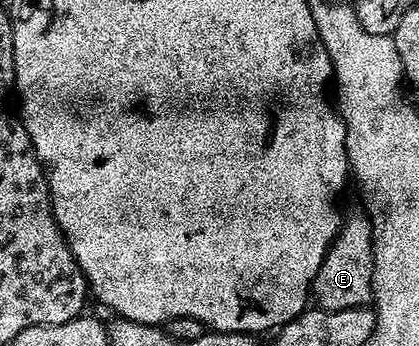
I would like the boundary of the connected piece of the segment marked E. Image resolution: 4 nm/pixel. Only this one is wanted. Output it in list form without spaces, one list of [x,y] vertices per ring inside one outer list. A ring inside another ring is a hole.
[[[359,213],[343,222],[334,239],[334,244],[328,249],[324,261],[320,265],[320,273],[316,273],[312,288],[312,299],[321,310],[343,311],[353,307],[364,307],[371,302],[374,293],[374,228],[365,214]]]

